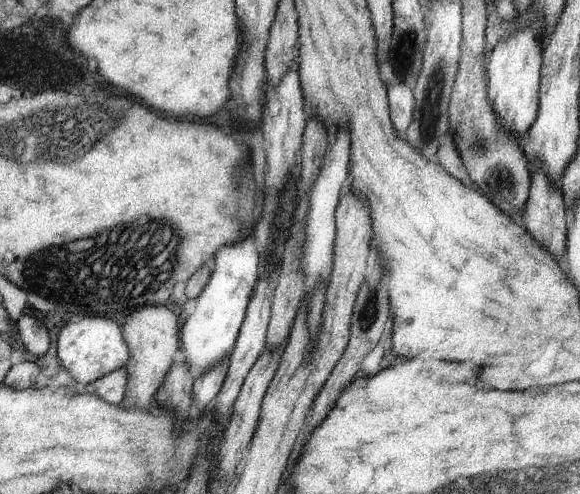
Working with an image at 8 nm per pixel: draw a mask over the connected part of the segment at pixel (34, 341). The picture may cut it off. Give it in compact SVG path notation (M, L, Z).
M22 314L16 321L19 338L33 355L45 356L51 347L49 330L34 316Z

